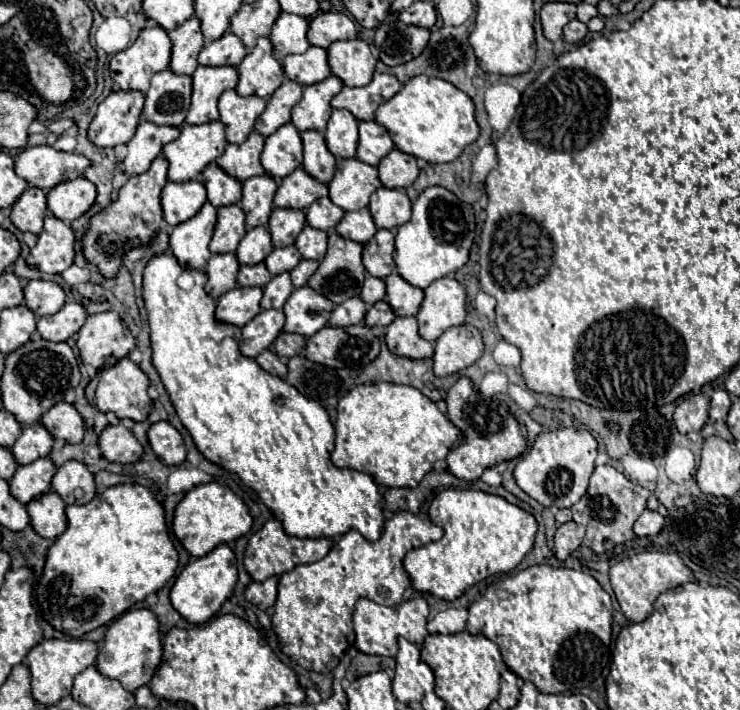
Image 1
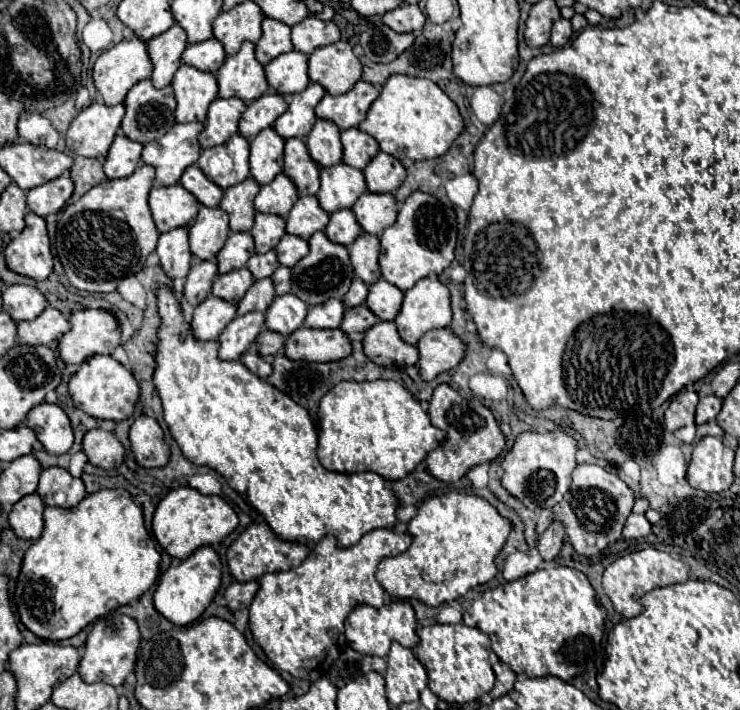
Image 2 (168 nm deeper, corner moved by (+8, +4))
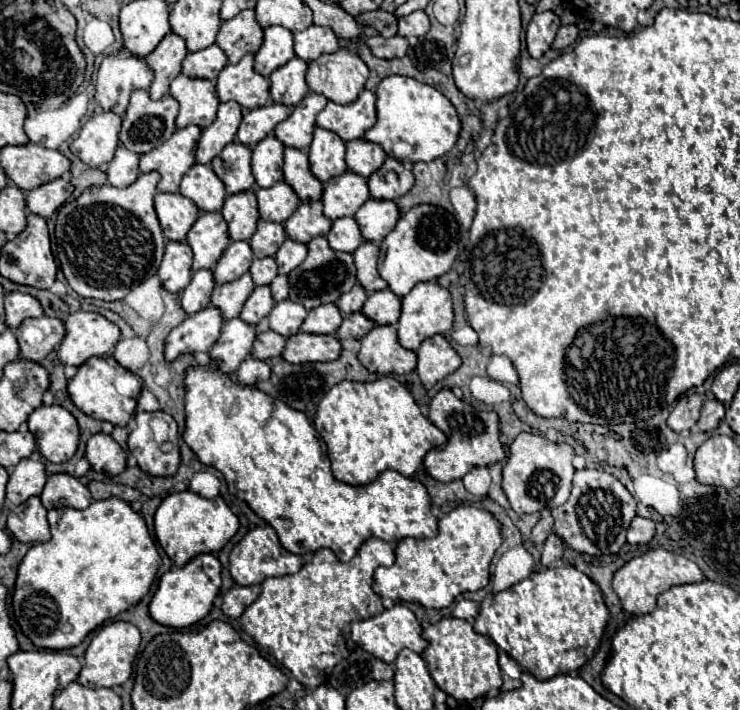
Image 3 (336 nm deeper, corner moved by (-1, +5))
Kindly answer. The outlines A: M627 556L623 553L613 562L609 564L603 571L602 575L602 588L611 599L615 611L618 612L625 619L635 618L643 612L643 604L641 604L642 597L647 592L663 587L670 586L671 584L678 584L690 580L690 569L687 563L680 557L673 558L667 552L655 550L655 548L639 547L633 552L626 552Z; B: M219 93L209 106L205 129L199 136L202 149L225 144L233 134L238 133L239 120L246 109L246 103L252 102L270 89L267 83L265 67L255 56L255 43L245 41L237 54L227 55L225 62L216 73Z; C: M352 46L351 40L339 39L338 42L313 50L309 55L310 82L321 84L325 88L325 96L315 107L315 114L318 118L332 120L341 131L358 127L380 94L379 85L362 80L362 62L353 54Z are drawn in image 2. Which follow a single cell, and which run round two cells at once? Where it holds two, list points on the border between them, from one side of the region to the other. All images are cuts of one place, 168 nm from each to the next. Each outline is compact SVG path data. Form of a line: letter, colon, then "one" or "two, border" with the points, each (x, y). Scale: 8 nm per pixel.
A: one
B: two, border (218, 97), (236, 96), (246, 102)
C: two, border (361, 79), (343, 93), (336, 95), (325, 93)

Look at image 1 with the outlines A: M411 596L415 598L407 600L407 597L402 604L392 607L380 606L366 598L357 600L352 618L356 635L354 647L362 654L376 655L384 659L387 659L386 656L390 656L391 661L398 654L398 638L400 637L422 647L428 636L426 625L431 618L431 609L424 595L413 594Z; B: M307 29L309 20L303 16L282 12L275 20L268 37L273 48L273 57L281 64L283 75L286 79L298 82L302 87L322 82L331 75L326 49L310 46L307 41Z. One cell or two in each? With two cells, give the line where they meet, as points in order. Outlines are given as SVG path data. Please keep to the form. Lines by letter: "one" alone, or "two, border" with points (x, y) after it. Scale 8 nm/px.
A: one
B: two, border (310, 47), (301, 53), (287, 55), (280, 63)

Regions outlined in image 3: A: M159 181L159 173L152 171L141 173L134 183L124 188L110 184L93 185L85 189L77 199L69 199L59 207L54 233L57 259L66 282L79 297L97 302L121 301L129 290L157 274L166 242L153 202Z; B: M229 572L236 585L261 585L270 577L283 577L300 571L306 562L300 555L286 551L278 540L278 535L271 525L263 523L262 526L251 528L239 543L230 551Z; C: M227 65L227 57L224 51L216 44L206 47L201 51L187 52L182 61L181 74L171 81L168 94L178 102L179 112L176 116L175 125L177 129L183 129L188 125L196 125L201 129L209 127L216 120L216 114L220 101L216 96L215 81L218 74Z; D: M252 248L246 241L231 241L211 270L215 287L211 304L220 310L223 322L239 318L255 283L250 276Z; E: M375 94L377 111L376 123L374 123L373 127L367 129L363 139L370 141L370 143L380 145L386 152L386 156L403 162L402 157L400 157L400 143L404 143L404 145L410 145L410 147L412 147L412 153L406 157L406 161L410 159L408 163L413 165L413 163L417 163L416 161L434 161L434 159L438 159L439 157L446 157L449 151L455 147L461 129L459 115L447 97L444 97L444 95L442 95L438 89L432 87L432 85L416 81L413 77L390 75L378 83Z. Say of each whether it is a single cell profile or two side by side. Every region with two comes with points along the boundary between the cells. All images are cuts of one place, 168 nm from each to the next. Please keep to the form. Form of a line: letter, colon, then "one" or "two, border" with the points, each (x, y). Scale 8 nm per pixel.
A: one
B: one
C: two, border (180, 74), (185, 74), (191, 78), (206, 78), (214, 82)
D: two, border (249, 272), (242, 274), (234, 280), (215, 284)
E: one

